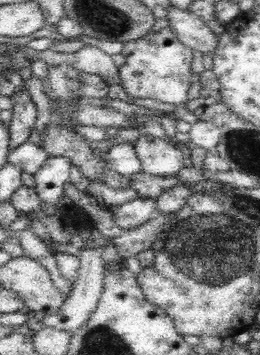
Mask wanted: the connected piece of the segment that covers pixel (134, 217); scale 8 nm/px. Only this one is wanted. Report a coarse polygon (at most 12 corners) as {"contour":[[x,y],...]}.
{"contour":[[134,198],[114,214],[114,223],[132,230],[152,220],[156,200]]}

